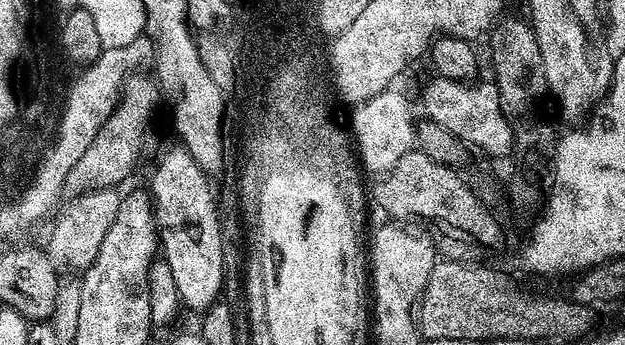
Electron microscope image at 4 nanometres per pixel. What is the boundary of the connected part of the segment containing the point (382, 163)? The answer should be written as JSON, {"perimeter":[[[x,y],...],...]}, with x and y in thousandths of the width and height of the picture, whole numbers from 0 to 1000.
{"perimeter":[[[621,252],[611,270],[584,287],[576,304],[566,307],[560,325],[558,374],[571,423],[573,464],[587,501],[589,496],[603,501],[600,507],[624,501],[645,449],[666,429],[667,362],[666,354],[658,354],[658,304],[632,261],[632,252]]]}

